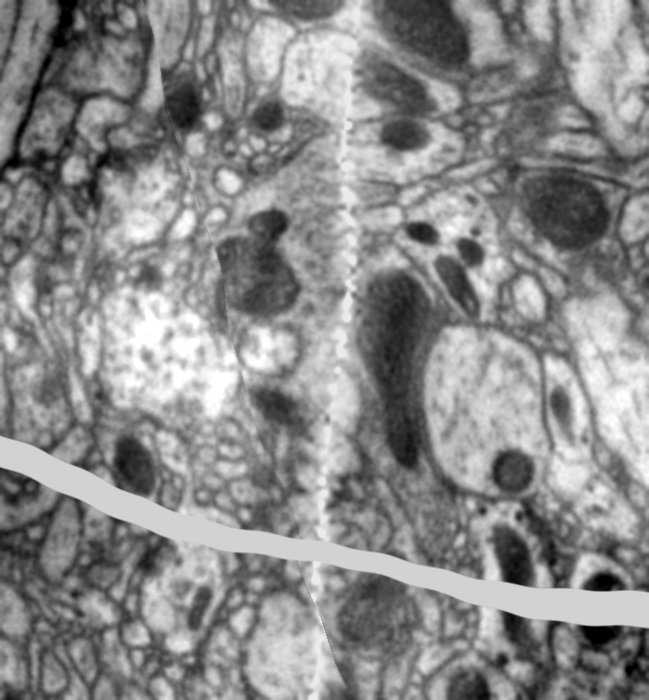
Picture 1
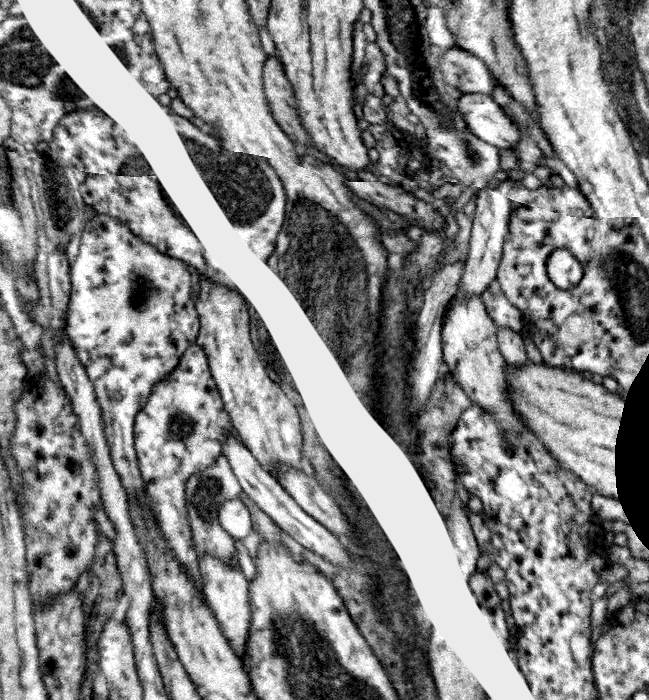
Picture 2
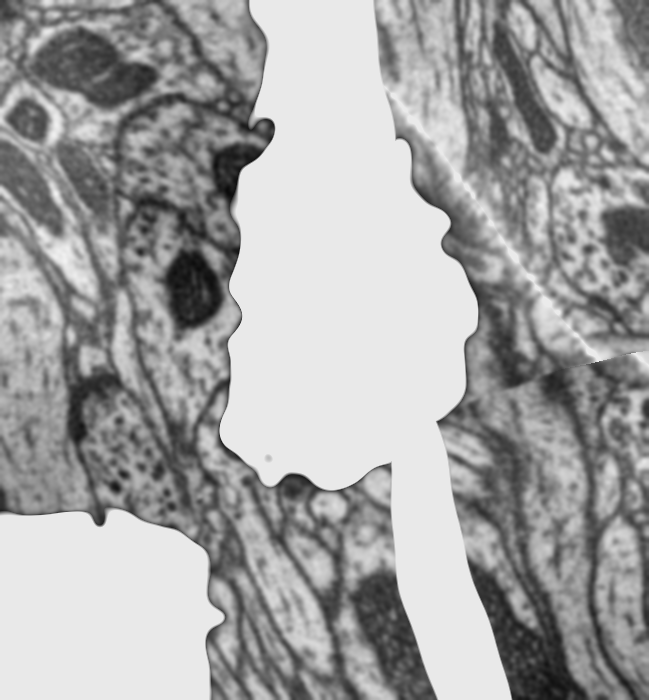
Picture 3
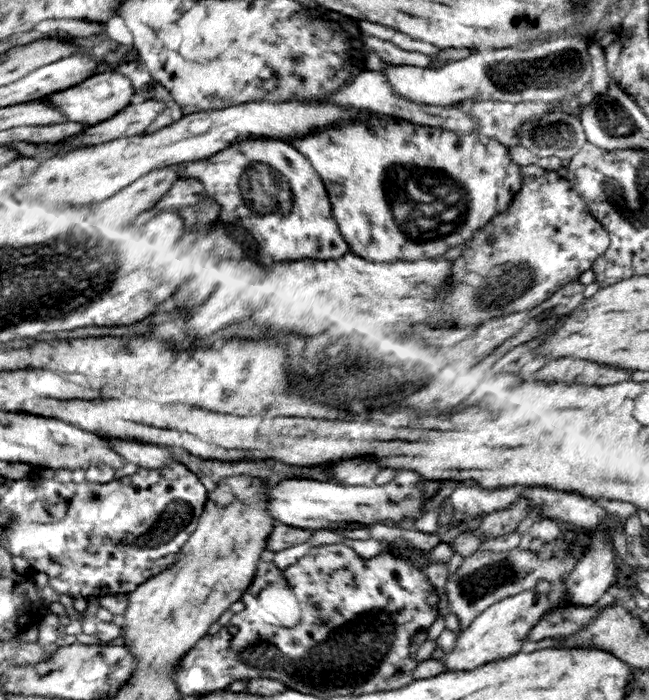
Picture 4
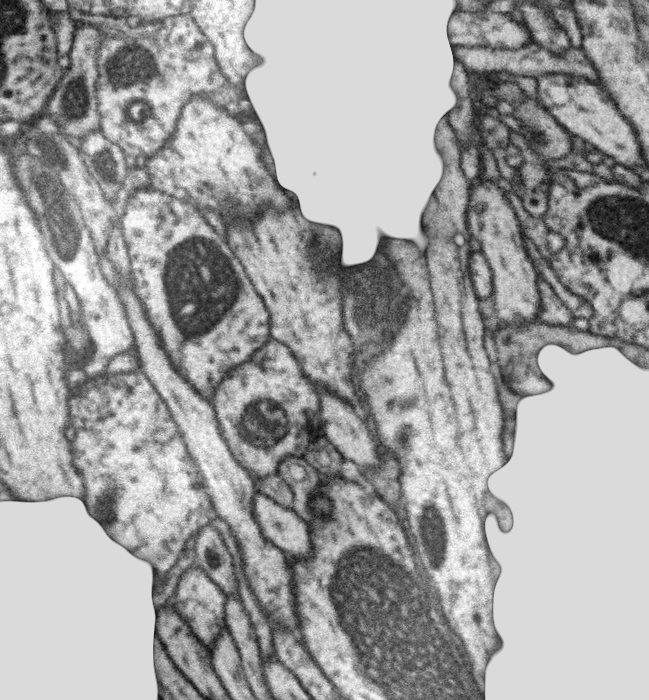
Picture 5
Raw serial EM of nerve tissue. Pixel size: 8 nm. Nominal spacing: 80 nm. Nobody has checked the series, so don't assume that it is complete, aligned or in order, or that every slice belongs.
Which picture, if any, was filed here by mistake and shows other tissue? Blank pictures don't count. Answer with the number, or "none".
1

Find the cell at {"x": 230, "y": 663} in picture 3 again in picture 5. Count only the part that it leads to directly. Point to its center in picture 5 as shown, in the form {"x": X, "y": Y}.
{"x": 199, "y": 602}

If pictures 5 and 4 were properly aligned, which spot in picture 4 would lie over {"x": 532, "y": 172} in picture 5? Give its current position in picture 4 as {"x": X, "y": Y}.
{"x": 445, "y": 564}

